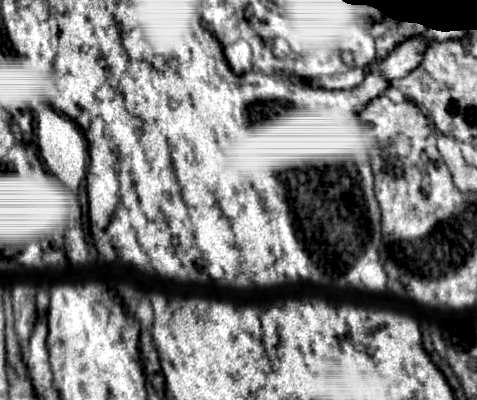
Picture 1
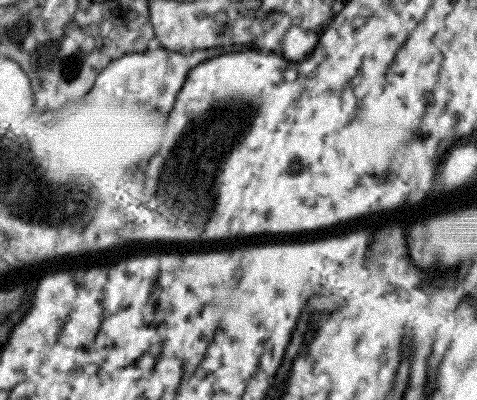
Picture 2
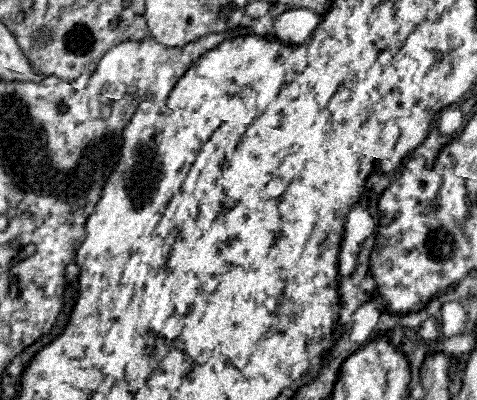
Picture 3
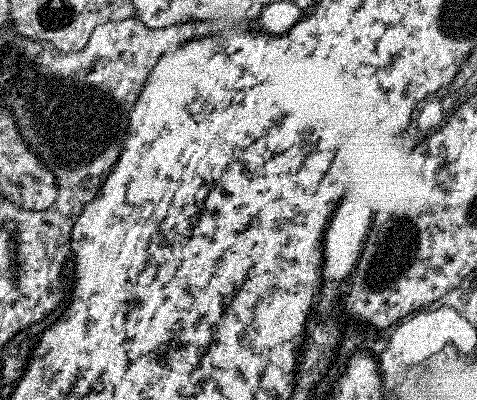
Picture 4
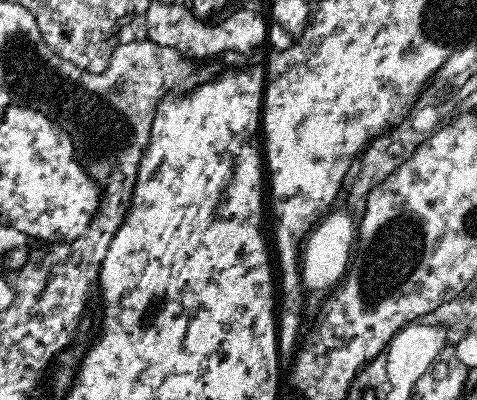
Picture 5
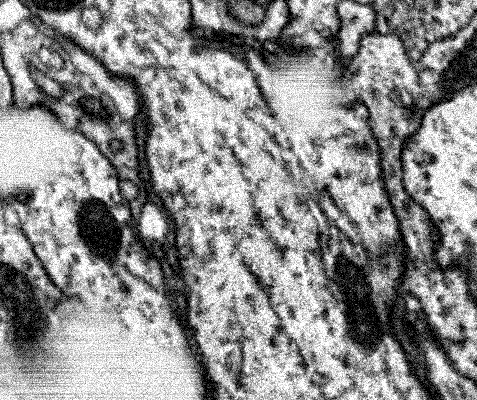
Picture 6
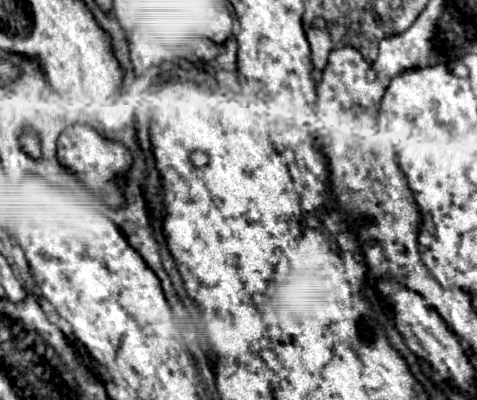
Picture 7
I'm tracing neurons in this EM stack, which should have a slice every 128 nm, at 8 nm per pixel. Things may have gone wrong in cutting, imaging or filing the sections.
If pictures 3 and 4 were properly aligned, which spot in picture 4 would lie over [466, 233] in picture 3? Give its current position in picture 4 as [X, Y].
[464, 233]

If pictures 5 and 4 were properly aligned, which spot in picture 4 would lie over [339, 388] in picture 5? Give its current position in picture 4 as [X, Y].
[330, 381]

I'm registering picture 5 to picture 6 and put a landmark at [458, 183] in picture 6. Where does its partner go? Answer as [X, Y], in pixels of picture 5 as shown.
[53, 192]

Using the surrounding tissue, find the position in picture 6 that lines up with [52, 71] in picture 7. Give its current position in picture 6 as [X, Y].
[92, 34]

